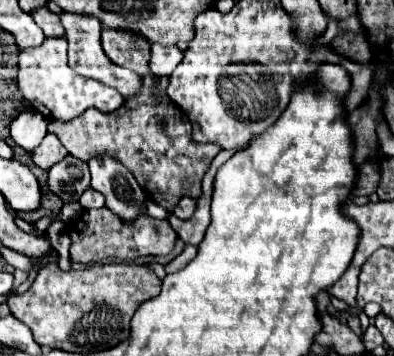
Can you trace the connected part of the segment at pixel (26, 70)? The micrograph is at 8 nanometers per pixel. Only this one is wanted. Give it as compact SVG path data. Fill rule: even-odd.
M45 38L41 46L31 50L21 50L19 54L19 78L17 88L33 104L37 112L41 112L45 118L55 118L69 122L71 118L77 118L87 108L97 108L101 112L117 110L123 104L123 98L111 90L109 86L77 76L67 66L67 38Z

